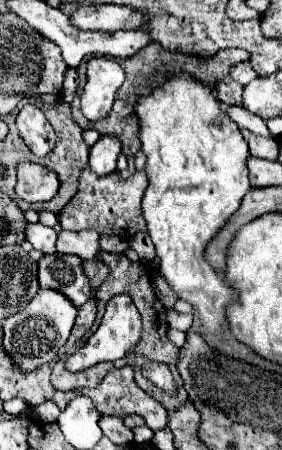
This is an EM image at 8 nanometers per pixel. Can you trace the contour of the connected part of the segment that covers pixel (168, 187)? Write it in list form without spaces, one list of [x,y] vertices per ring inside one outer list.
[[[176,75],[164,87],[156,87],[152,95],[144,95],[136,103],[136,117],[140,119],[148,175],[142,213],[160,259],[160,271],[180,299],[194,307],[202,327],[208,333],[220,333],[226,325],[226,305],[236,299],[236,291],[206,263],[204,249],[230,215],[236,213],[250,189],[246,169],[248,143],[222,109],[214,91],[188,79],[188,75]]]

